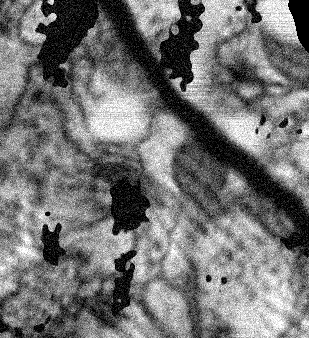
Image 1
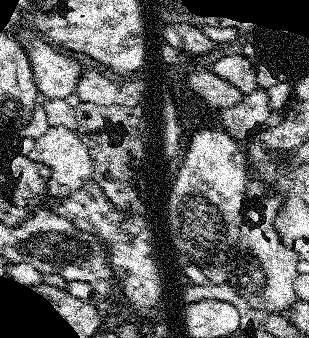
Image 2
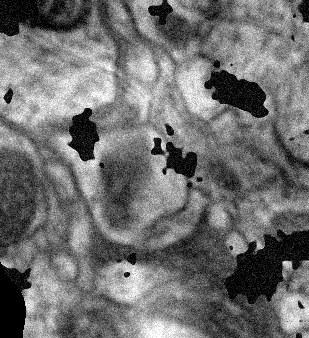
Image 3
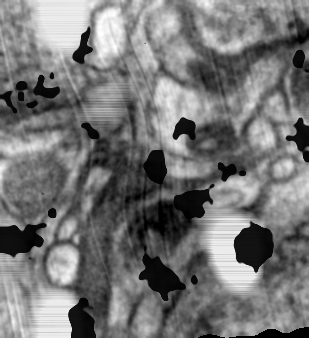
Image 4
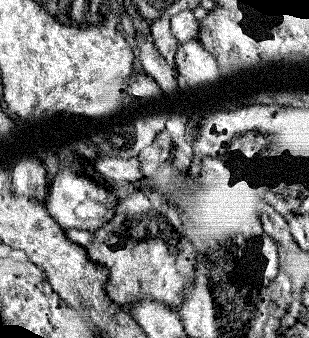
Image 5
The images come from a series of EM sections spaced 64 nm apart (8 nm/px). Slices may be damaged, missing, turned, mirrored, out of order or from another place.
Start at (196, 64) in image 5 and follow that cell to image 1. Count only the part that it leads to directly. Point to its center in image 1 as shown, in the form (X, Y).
(109, 248)

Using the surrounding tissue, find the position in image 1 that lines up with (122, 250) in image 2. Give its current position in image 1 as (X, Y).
(18, 186)

